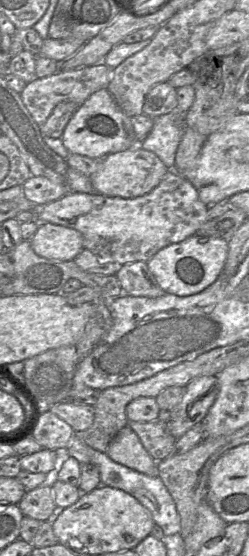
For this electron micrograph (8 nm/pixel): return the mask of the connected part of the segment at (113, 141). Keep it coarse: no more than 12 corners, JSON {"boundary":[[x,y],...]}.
{"boundary":[[106,88],[78,107],[61,140],[95,160],[138,145]]}

